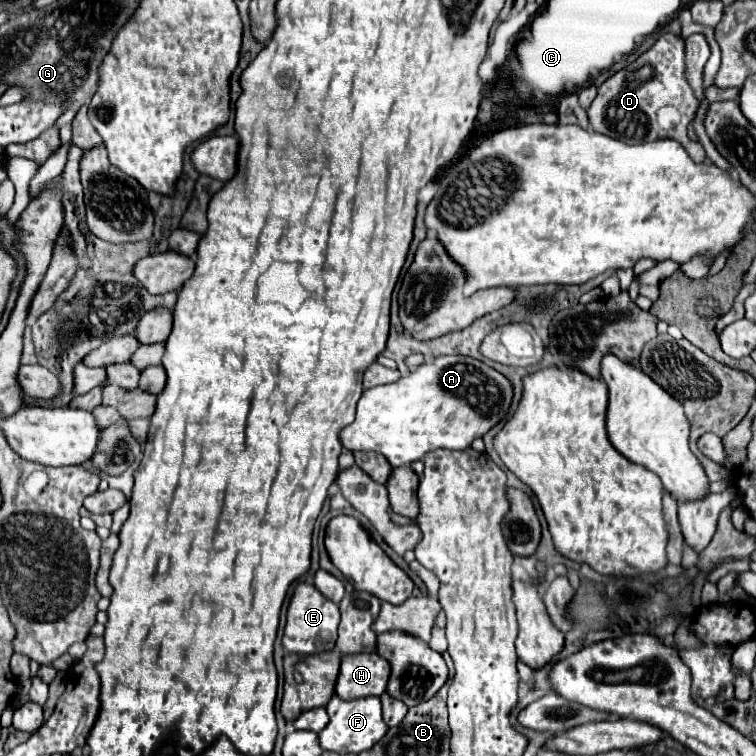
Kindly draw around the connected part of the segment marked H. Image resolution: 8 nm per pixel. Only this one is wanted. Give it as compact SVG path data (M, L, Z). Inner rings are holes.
M360 652L342 656L336 694L342 700L364 696L380 696L386 690L390 664L376 652Z

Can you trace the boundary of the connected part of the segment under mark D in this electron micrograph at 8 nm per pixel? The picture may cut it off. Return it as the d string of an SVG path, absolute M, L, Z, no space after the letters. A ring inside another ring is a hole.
M666 32L636 62L616 72L614 76L610 76L598 88L598 96L588 108L588 118L594 132L616 138L626 144L644 144L644 142L654 142L660 138L672 138L684 146L684 150L694 162L704 162L706 160L704 146L700 142L690 140L688 136L688 124L692 122L698 110L698 98L694 96L694 90L690 90L690 82L686 80L684 46L686 42L682 36ZM666 104L676 106L682 114L682 120L674 130L662 130L656 122L656 110Z

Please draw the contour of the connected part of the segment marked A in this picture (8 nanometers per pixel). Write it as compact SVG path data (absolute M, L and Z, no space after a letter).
M438 356L432 362L424 362L412 370L408 376L402 376L398 382L364 390L358 400L354 422L340 430L340 442L350 452L380 452L394 468L398 468L420 460L426 452L436 448L468 448L474 438L484 436L494 424L500 422L500 418L508 412L510 400L512 384L494 368L468 356Z

